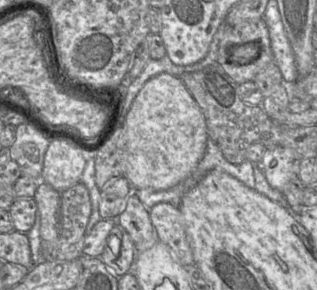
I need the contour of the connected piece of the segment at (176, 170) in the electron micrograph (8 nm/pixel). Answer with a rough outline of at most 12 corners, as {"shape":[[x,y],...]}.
{"shape":[[180,77],[148,80],[124,121],[124,176],[167,190],[202,159]]}

